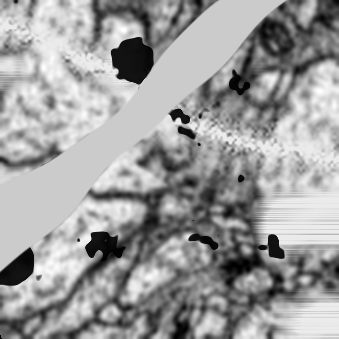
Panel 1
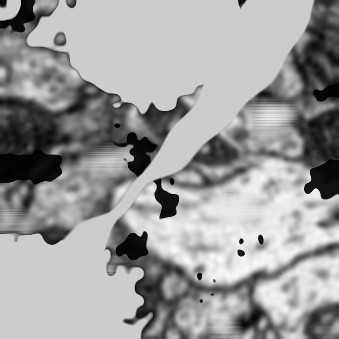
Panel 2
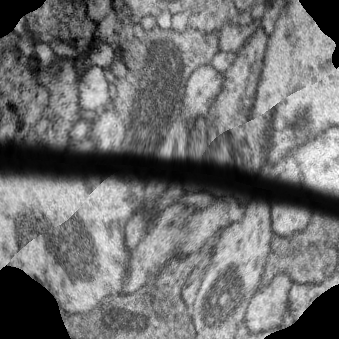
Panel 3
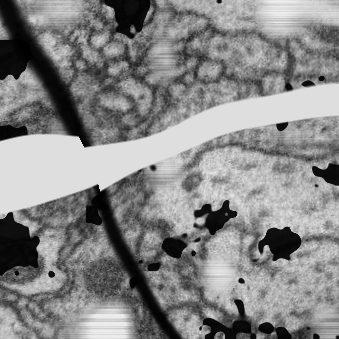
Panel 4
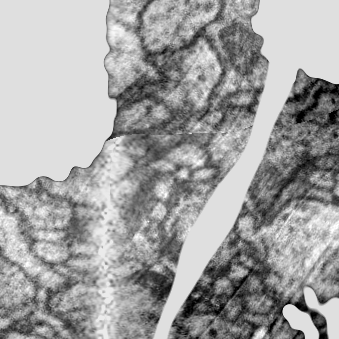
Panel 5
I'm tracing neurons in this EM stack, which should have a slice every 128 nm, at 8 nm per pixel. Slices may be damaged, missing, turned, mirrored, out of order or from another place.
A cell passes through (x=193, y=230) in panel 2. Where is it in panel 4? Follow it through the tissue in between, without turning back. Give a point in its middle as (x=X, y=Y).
(x=285, y=200)

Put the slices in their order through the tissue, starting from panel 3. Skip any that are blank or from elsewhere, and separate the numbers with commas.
3, 1, 5, 4, 2

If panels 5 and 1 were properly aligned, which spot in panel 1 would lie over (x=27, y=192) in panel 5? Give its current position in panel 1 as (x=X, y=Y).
(x=129, y=325)

